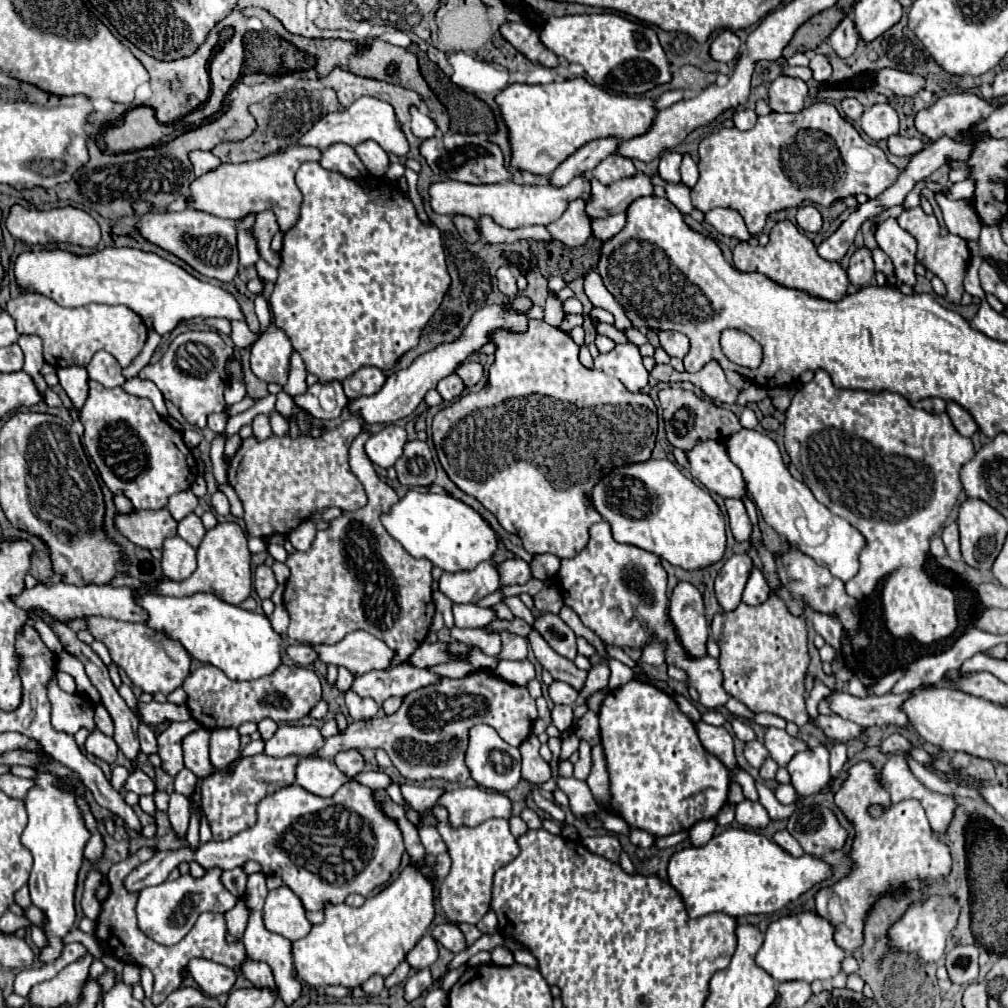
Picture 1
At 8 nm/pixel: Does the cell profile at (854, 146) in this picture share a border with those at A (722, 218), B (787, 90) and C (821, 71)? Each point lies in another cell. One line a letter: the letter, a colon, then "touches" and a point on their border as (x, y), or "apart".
A: touches (737, 211)
B: touches (788, 112)
C: apart

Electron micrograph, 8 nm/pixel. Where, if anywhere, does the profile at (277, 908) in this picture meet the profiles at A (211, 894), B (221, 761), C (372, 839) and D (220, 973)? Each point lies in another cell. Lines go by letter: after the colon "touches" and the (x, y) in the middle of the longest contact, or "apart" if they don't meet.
A: apart
B: apart
C: touches (296, 895)
D: apart

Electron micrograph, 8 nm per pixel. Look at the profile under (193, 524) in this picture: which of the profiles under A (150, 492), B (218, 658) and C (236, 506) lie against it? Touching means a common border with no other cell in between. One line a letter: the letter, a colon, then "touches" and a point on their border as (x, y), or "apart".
A: apart
B: apart
C: apart

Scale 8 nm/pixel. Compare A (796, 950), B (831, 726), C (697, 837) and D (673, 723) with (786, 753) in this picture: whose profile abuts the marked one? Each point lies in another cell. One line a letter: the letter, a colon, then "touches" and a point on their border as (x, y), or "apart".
A: apart
B: apart
C: apart
D: apart

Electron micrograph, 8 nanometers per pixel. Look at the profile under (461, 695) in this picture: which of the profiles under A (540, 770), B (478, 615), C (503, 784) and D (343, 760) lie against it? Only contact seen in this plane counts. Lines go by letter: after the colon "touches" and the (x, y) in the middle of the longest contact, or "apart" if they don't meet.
A: touches (524, 739)
B: apart
C: touches (467, 742)
D: touches (344, 751)

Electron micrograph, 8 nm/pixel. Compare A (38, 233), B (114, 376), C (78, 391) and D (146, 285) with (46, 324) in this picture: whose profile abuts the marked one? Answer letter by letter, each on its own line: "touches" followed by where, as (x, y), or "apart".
A: apart
B: touches (109, 353)
C: touches (71, 365)
D: touches (83, 305)

